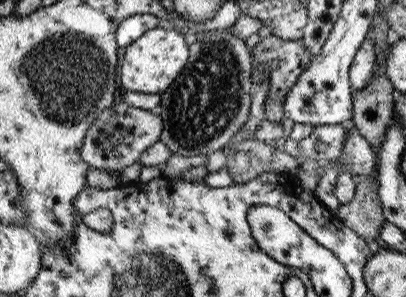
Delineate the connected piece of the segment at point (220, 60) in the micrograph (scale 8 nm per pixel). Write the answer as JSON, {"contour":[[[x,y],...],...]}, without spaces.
{"contour":[[[231,27],[207,31],[198,43],[190,44],[188,48],[191,56],[188,64],[184,66],[183,72],[173,81],[173,84],[160,94],[160,117],[164,121],[164,134],[160,137],[160,141],[165,143],[172,153],[187,157],[199,154],[210,155],[225,148],[249,118],[249,92],[253,86],[251,50],[247,48],[245,40],[237,38],[229,30]]]}

